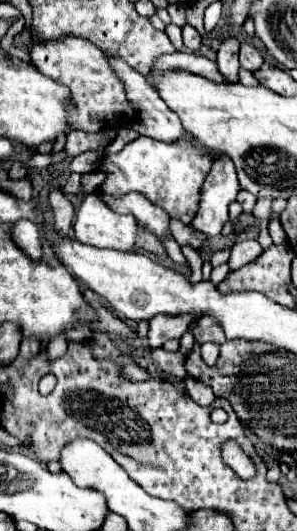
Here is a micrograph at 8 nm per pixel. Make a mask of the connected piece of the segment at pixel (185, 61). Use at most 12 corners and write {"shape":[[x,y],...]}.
{"shape":[[190,52],[160,56],[154,70],[188,70],[226,82],[216,62]]}

